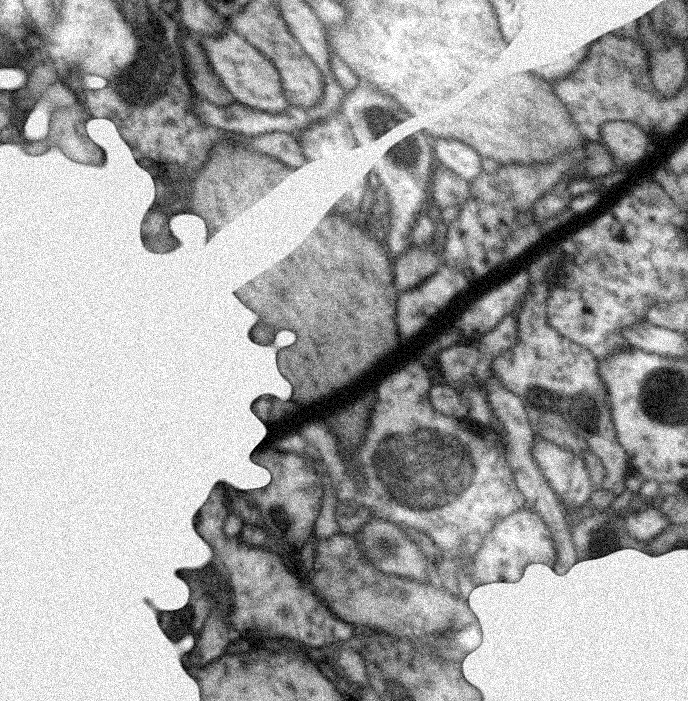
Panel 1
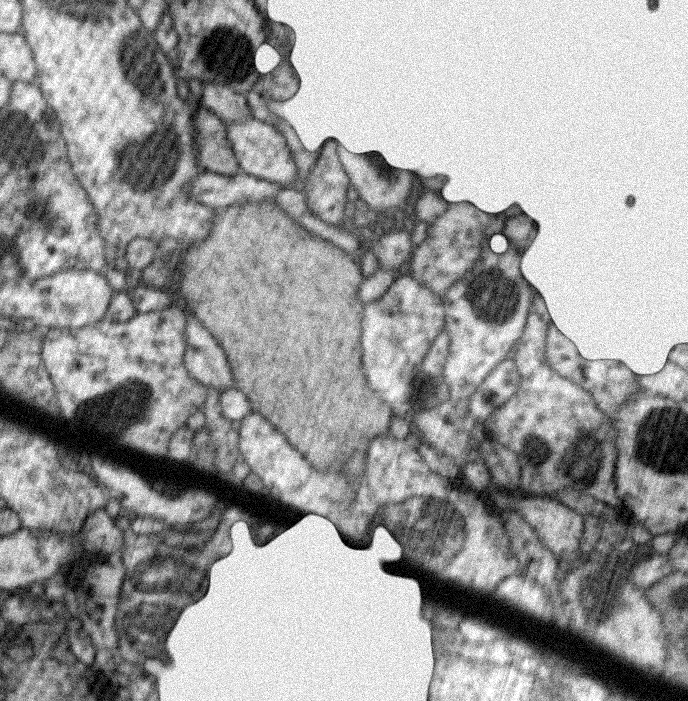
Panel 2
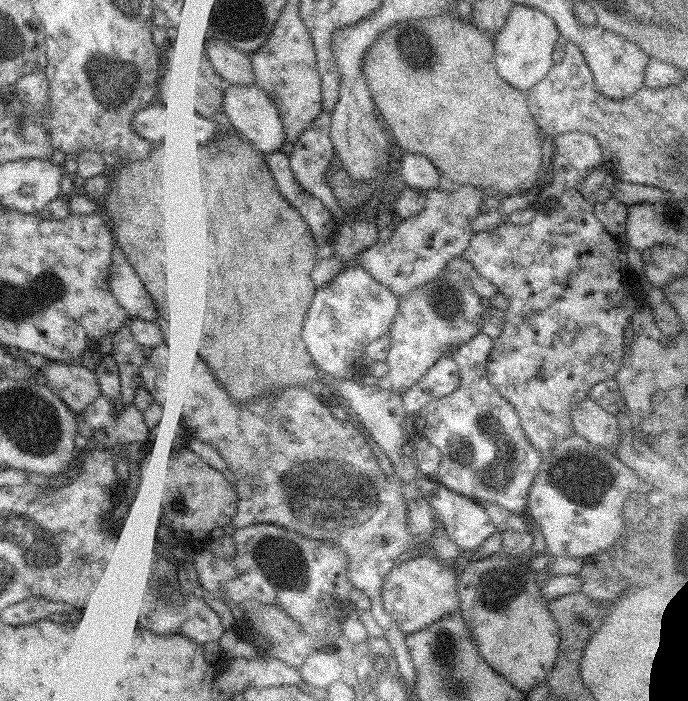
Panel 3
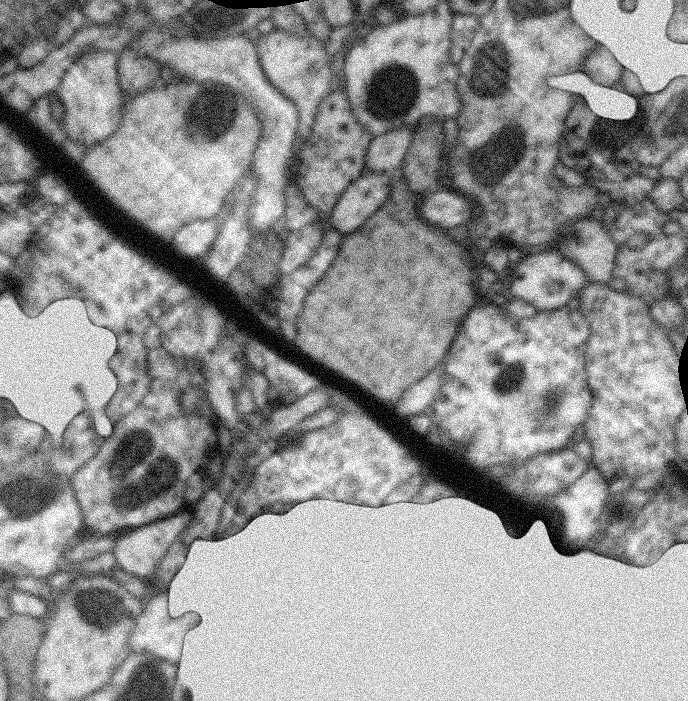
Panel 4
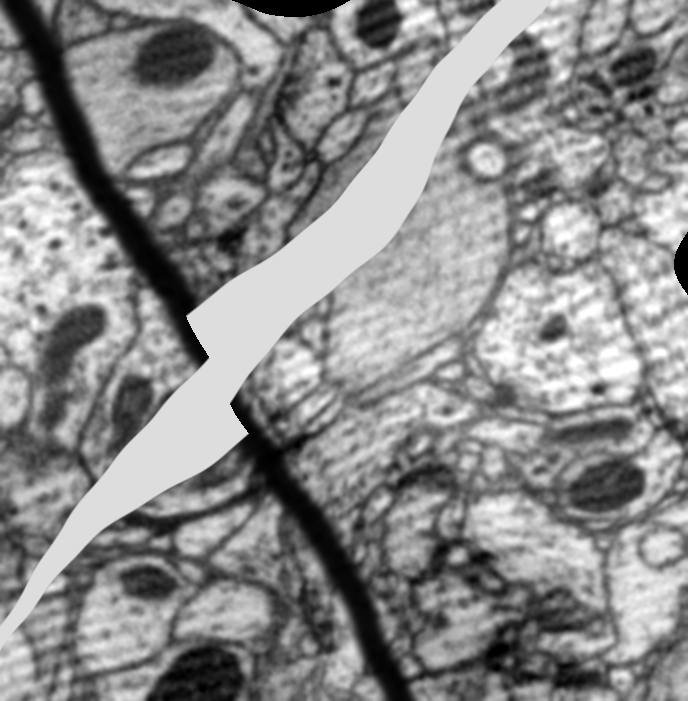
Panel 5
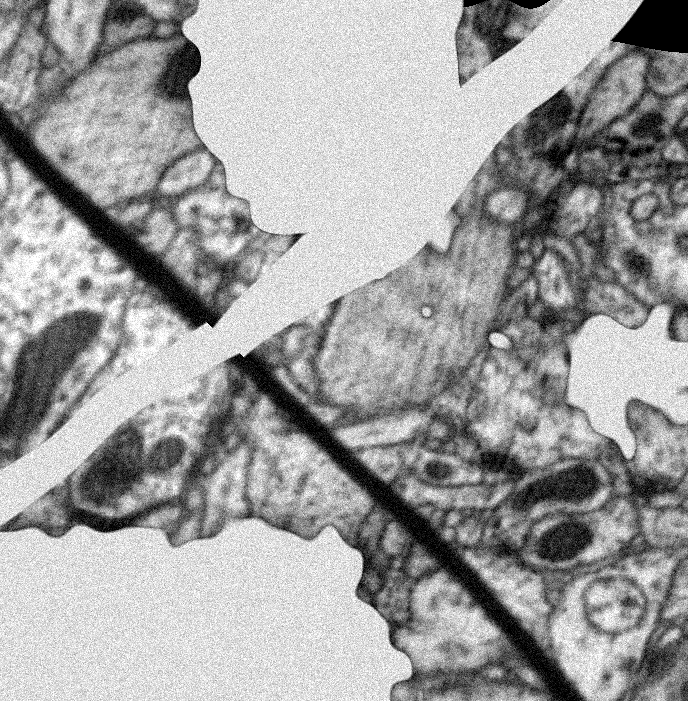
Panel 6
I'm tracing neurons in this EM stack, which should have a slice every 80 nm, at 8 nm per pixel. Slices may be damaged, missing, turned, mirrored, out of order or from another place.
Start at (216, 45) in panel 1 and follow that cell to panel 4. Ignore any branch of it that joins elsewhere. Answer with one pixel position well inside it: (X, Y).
(358, 202)

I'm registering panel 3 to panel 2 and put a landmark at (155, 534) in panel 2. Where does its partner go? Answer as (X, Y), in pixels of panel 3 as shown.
(11, 488)

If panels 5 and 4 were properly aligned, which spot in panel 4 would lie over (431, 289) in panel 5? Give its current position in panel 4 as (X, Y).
(391, 331)

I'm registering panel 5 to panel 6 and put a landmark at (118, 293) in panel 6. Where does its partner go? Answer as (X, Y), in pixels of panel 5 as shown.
(123, 285)

